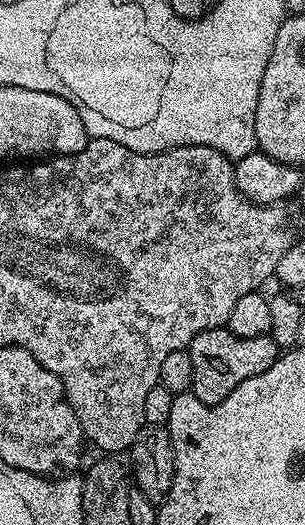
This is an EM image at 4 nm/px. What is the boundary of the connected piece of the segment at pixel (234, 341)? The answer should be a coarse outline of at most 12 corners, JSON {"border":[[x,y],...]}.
{"border":[[227,327],[189,345],[191,392],[220,404],[241,382],[265,374],[281,354],[270,336]]}

